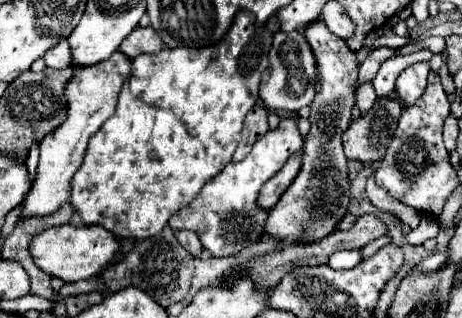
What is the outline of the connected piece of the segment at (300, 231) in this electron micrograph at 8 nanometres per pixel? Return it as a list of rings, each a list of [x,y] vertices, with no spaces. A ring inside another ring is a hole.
[[[323,21],[319,23],[311,23],[311,27],[307,27],[303,31],[313,55],[315,55],[315,63],[317,63],[317,81],[315,81],[315,99],[311,103],[311,129],[305,137],[305,145],[303,145],[303,157],[301,157],[301,169],[295,177],[295,181],[285,189],[285,193],[281,195],[281,199],[277,201],[277,205],[269,211],[267,217],[267,227],[265,227],[265,235],[285,241],[285,239],[293,239],[295,243],[317,243],[319,239],[331,235],[339,221],[345,217],[347,213],[347,205],[349,205],[349,177],[347,177],[347,157],[343,155],[343,131],[347,131],[349,123],[351,123],[351,111],[355,107],[355,87],[357,87],[357,59],[355,53],[347,47],[345,41],[337,39],[335,35],[331,35],[331,31],[327,31],[327,27],[323,25]]]

